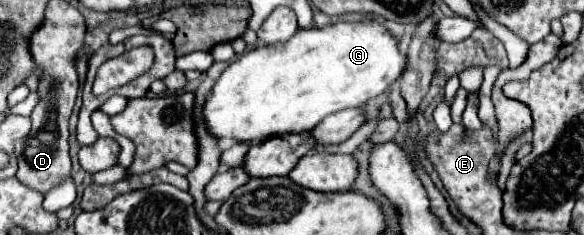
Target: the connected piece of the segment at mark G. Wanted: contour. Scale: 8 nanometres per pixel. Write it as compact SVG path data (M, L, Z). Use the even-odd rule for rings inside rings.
M376 21L336 23L324 29L298 29L288 43L278 43L274 47L260 45L252 51L246 51L224 69L204 101L204 127L216 139L228 137L250 145L284 133L304 133L314 127L314 123L320 123L326 115L360 107L368 99L384 93L386 87L402 75L404 67L406 57L400 55L398 41Z

